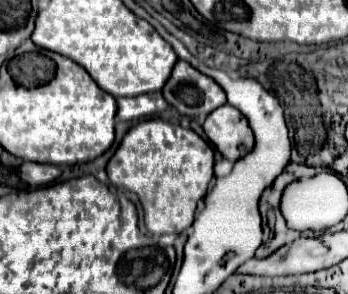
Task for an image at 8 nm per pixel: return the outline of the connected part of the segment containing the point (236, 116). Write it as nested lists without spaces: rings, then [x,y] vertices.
[[[228,104],[210,112],[202,128],[216,150],[232,162],[236,158],[242,158],[244,152],[252,150],[254,146],[254,134],[248,126],[248,120],[242,116],[242,112]]]

